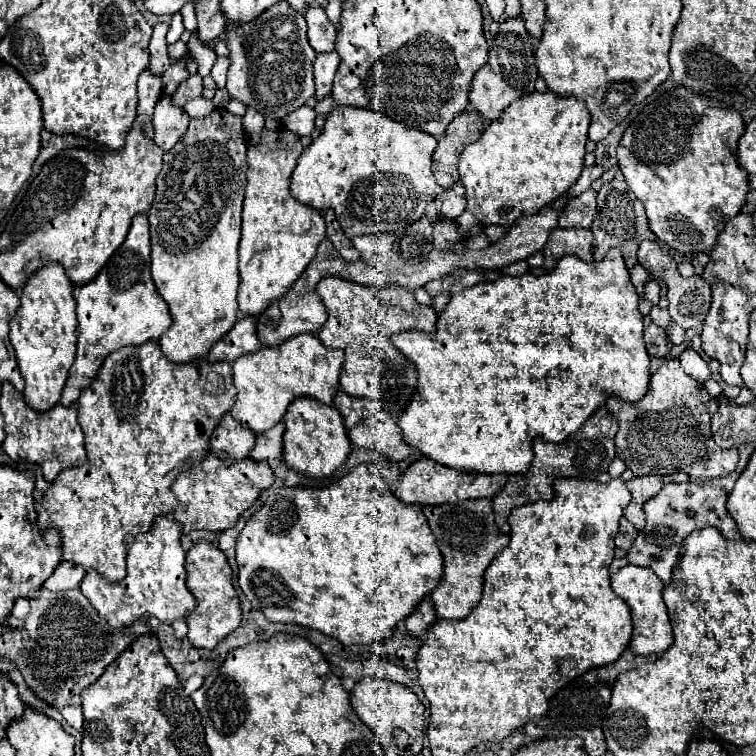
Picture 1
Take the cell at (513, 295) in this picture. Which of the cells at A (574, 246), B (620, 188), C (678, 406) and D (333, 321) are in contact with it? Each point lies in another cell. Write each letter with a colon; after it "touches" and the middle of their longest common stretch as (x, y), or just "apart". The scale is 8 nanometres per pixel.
A: touches (567, 255)
B: touches (621, 254)
C: touches (633, 401)
D: touches (409, 359)

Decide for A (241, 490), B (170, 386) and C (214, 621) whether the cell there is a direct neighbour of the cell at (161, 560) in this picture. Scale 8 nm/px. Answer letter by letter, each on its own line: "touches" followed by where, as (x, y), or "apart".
A: touches (177, 522)
B: touches (126, 555)
C: touches (188, 588)

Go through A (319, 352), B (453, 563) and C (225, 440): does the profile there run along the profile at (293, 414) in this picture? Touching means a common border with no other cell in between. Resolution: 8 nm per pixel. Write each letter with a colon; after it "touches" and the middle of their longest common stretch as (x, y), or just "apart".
A: touches (308, 397)
B: apart
C: apart

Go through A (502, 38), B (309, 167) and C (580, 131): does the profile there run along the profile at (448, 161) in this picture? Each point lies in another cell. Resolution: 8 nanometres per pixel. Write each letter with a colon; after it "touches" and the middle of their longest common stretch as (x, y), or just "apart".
A: touches (480, 115)
B: touches (431, 166)
C: touches (465, 147)

